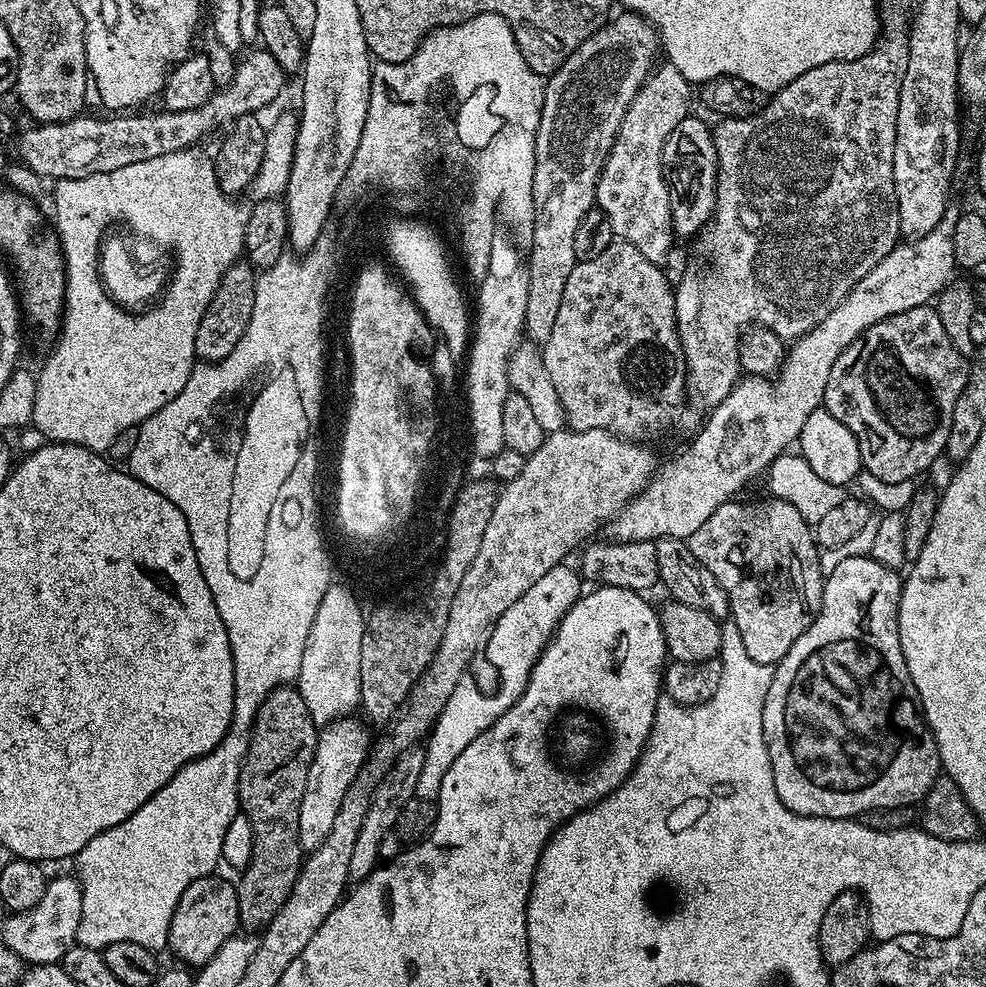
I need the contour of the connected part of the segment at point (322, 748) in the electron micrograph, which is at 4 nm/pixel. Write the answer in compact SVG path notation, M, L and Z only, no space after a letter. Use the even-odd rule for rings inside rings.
M349 714L335 720L333 724L323 725L316 737L314 758L310 762L306 790L302 794L302 806L298 810L300 847L305 853L312 852L322 842L322 838L330 834L334 826L334 814L338 814L338 806L342 806L346 790L356 781L356 776L364 767L364 761L368 759L369 725L363 719L355 720L354 717L355 715Z

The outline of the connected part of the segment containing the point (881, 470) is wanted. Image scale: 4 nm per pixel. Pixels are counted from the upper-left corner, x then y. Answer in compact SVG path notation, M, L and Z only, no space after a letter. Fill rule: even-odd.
M935 307L902 310L902 314L894 314L867 328L838 354L838 362L830 370L830 382L826 382L822 406L854 434L863 471L882 478L882 482L916 480L939 456L945 455L954 402L958 402L958 394L966 386L969 367L969 357L954 350L954 342L950 342Z

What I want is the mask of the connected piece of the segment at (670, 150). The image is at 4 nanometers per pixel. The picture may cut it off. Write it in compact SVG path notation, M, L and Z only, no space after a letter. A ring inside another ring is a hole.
M696 114L674 126L674 134L664 147L664 174L668 182L672 231L677 237L692 236L704 231L716 208L716 163L718 154L714 150L712 128Z

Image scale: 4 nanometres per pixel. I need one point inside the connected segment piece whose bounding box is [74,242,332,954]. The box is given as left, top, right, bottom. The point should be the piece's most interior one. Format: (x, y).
(233, 450)

